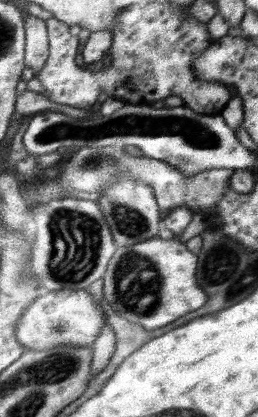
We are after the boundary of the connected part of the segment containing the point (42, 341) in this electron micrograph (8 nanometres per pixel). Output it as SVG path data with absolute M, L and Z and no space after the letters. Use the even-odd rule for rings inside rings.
M88 289L52 291L38 300L34 299L20 315L16 340L30 350L46 350L58 345L93 347L105 324L108 325L107 316Z

